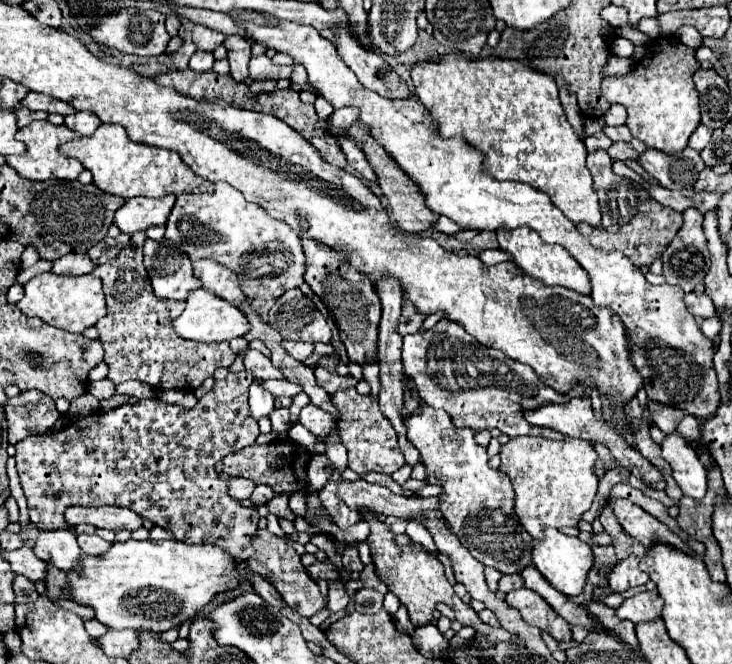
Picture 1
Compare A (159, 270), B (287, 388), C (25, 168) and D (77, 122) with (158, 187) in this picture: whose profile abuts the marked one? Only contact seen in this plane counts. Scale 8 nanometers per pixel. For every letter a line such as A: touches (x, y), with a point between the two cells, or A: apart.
A: apart
B: apart
C: touches (70, 156)
D: touches (90, 134)

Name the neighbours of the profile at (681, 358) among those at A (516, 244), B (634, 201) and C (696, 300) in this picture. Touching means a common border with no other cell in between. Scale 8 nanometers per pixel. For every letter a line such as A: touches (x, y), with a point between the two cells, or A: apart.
A: touches (553, 243)
B: touches (608, 250)
C: touches (688, 310)

